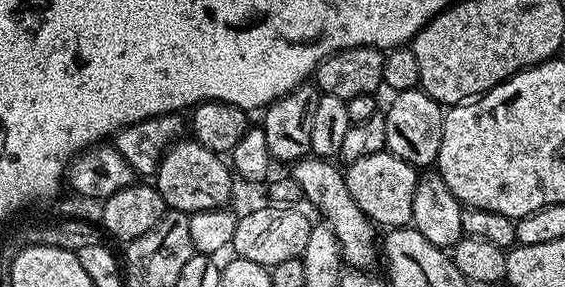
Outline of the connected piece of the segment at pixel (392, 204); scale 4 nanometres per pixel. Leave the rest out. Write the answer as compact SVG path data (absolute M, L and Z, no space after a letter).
M382 151L375 155L367 155L367 159L359 159L344 170L347 191L351 199L368 215L374 226L399 229L412 222L411 203L415 203L415 187L418 170L399 159L393 153Z

